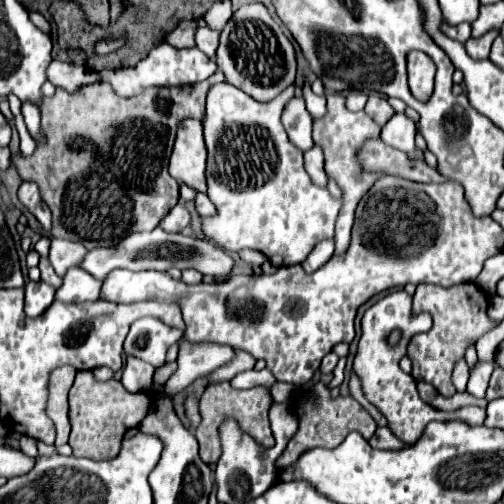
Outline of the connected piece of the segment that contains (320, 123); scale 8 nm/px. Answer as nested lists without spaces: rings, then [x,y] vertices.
[[[330,94],[328,98],[328,116],[324,120],[314,120],[314,142],[324,148],[324,158],[326,158],[326,174],[332,176],[342,192],[344,192],[344,208],[340,210],[340,216],[336,220],[336,256],[344,254],[350,246],[352,238],[352,224],[354,224],[354,212],[362,196],[372,188],[372,184],[384,176],[384,172],[368,172],[362,162],[360,162],[360,152],[366,140],[378,138],[382,126],[376,124],[364,110],[362,112],[352,112],[346,108],[346,98],[340,94]]]

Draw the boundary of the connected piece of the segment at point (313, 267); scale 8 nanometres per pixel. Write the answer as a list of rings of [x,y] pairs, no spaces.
[[[326,240],[324,244],[318,244],[318,246],[310,252],[308,260],[304,260],[304,264],[302,264],[304,272],[306,272],[306,274],[316,272],[318,268],[322,268],[322,266],[332,258],[332,254],[334,254],[334,242],[332,242],[332,240]]]

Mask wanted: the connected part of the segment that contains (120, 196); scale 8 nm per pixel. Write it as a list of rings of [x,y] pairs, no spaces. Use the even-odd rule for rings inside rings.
[[[216,74],[196,86],[180,86],[180,88],[150,88],[146,90],[144,94],[140,96],[134,96],[134,98],[120,98],[110,84],[106,82],[96,82],[96,84],[90,84],[90,88],[82,88],[80,92],[76,92],[76,96],[64,92],[58,88],[58,92],[52,96],[52,98],[44,98],[44,104],[40,106],[40,112],[42,112],[42,124],[44,124],[44,132],[48,136],[48,144],[38,144],[34,156],[30,158],[24,158],[22,154],[14,158],[14,164],[18,168],[18,174],[22,176],[22,180],[32,180],[40,186],[40,194],[42,194],[42,200],[50,206],[52,210],[52,236],[60,236],[64,240],[72,240],[72,242],[80,242],[86,250],[92,250],[92,248],[100,248],[100,246],[116,246],[118,242],[122,242],[128,234],[132,232],[150,232],[158,226],[158,222],[162,220],[164,214],[170,212],[172,206],[176,206],[178,198],[180,198],[180,192],[178,192],[178,182],[168,174],[168,162],[170,162],[170,154],[172,154],[172,148],[174,148],[174,140],[176,140],[176,130],[180,126],[182,120],[186,118],[204,118],[204,108],[206,108],[206,94],[210,90],[210,86],[214,84],[220,84],[224,82],[224,76],[222,74]]]

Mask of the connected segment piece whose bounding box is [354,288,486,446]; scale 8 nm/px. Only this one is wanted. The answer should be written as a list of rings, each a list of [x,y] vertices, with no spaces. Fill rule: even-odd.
[[[404,288],[380,298],[376,304],[372,304],[366,310],[366,314],[362,318],[362,338],[358,342],[358,352],[354,358],[354,372],[362,380],[362,388],[364,388],[366,398],[386,416],[388,428],[408,446],[414,444],[424,434],[426,426],[434,420],[436,422],[460,420],[460,422],[466,422],[470,426],[480,426],[484,422],[484,416],[486,416],[486,410],[476,408],[476,406],[468,406],[468,408],[450,412],[450,414],[444,414],[444,412],[432,408],[430,404],[422,402],[422,398],[418,396],[414,378],[410,374],[402,372],[402,368],[400,368],[400,360],[402,360],[402,356],[406,356],[406,348],[410,344],[410,338],[420,332],[416,326],[416,320],[418,320],[418,316],[412,312],[412,296]],[[394,328],[402,330],[402,340],[396,348],[390,348],[386,338]]]

